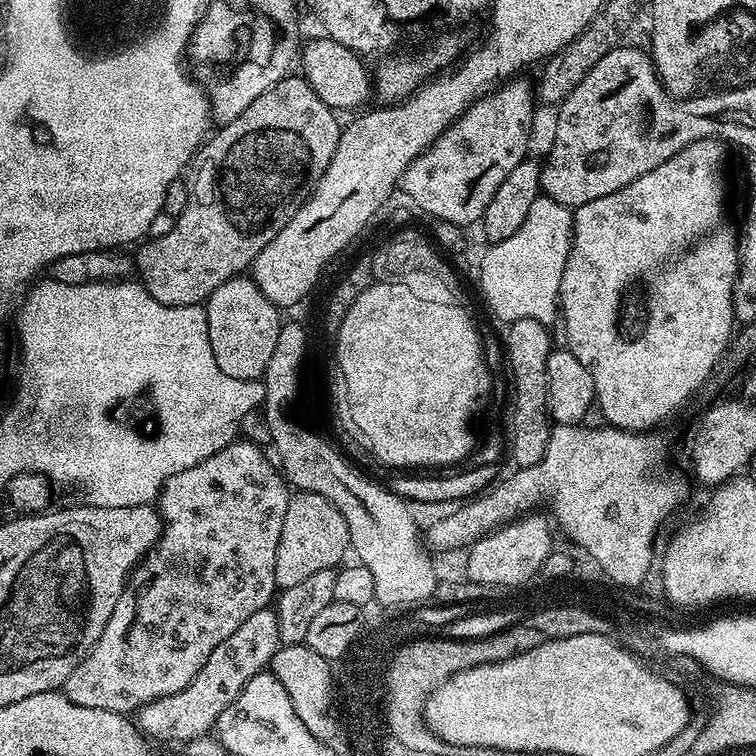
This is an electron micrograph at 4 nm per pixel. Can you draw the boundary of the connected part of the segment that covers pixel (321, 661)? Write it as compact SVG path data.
M281 644L274 654L270 670L282 682L283 689L290 696L290 703L294 705L294 714L302 718L302 726L314 734L314 738L321 742L331 741L331 736L338 730L338 716L334 711L334 686L332 690L333 665L322 654L314 654L310 646L302 644Z

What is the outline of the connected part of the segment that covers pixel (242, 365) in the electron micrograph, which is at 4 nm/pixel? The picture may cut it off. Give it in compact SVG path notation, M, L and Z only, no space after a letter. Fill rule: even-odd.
M241 274L233 280L222 282L218 290L208 296L204 304L206 326L210 338L210 350L214 350L214 362L230 378L258 380L263 377L266 366L270 366L270 354L278 342L282 323L281 309L262 294L262 290L247 275Z

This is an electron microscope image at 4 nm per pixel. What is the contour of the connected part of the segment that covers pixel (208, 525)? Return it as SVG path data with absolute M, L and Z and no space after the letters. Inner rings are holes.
M237 438L222 450L218 450L218 454L206 458L206 462L190 466L190 470L182 470L182 474L174 474L164 483L164 489L158 497L158 511L160 519L164 522L164 531L161 532L156 547L132 569L131 577L118 598L118 604L110 614L110 622L106 622L106 630L102 630L98 642L89 650L83 662L72 671L70 678L66 678L62 691L70 702L78 706L94 706L102 710L132 714L158 698L178 694L178 690L190 686L198 670L206 666L206 658L210 658L212 651L226 638L230 638L230 634L234 634L234 630L238 630L238 626L242 626L242 622L246 622L250 614L258 614L258 610L273 603L274 593L277 591L274 554L278 554L278 538L282 534L282 518L286 518L290 488L281 469L273 463L270 456L268 461L267 454L260 448L263 447L251 439Z

